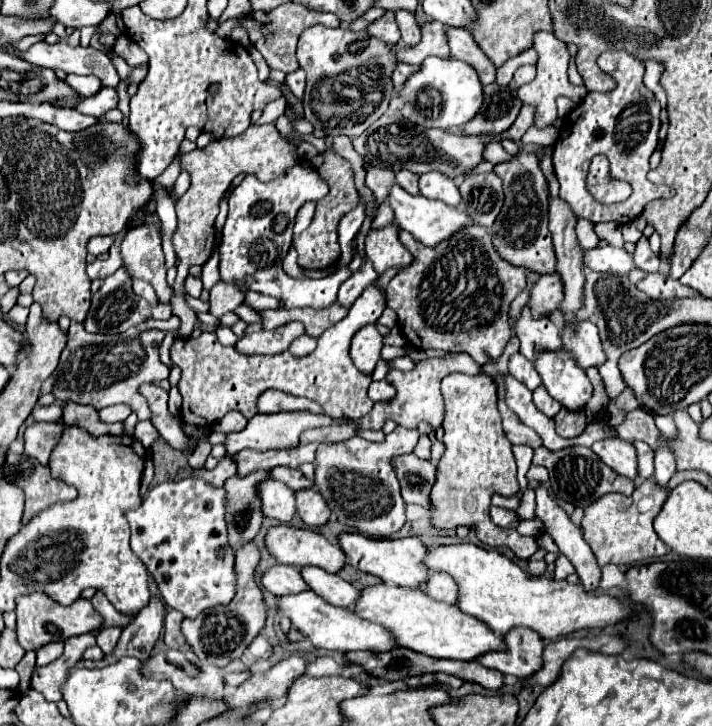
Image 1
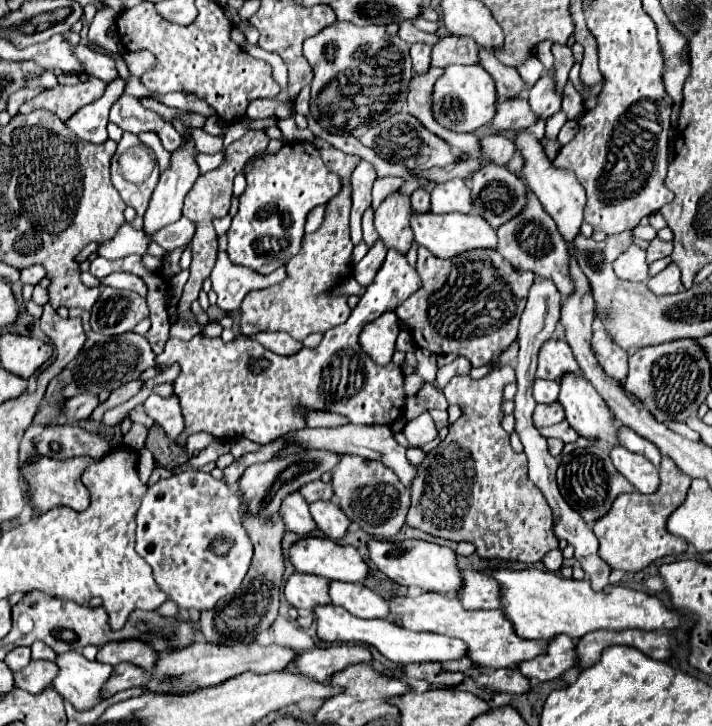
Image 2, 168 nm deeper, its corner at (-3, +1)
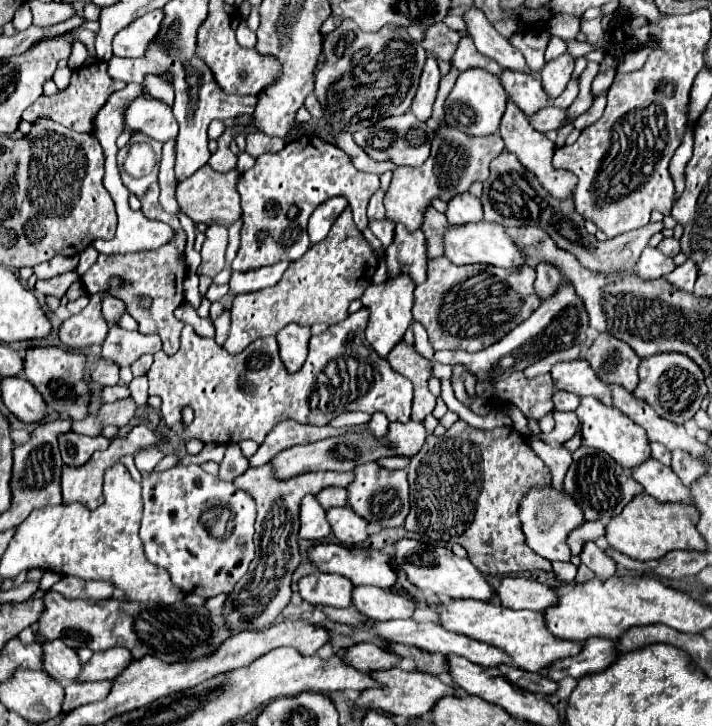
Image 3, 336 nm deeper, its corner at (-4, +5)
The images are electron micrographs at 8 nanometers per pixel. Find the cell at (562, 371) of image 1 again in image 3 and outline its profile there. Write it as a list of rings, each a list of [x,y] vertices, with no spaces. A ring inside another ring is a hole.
[[[589,396],[589,398],[581,398],[581,406],[577,408],[577,416],[581,420],[583,444],[597,448],[597,450],[603,450],[623,468],[633,470],[651,458],[651,448],[649,448],[649,440],[647,440],[645,430],[641,426],[637,426],[633,420],[629,420],[621,410],[609,408],[603,402],[599,402],[597,398]]]

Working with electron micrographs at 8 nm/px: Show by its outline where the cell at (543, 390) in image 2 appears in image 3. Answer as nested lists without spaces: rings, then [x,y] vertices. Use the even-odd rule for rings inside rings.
[[[557,390],[557,394],[553,396],[553,402],[555,402],[555,410],[559,412],[575,412],[577,406],[579,406],[579,400],[575,394],[565,394],[561,390]]]

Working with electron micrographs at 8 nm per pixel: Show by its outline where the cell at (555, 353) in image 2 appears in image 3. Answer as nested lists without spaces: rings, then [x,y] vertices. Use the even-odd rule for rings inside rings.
[[[583,358],[573,360],[573,362],[555,364],[551,370],[551,376],[553,376],[557,390],[565,390],[565,392],[577,394],[581,398],[593,396],[593,398],[601,400],[603,404],[613,406],[609,386],[599,382],[599,378],[593,374],[593,370],[589,370],[589,364],[585,364]]]

